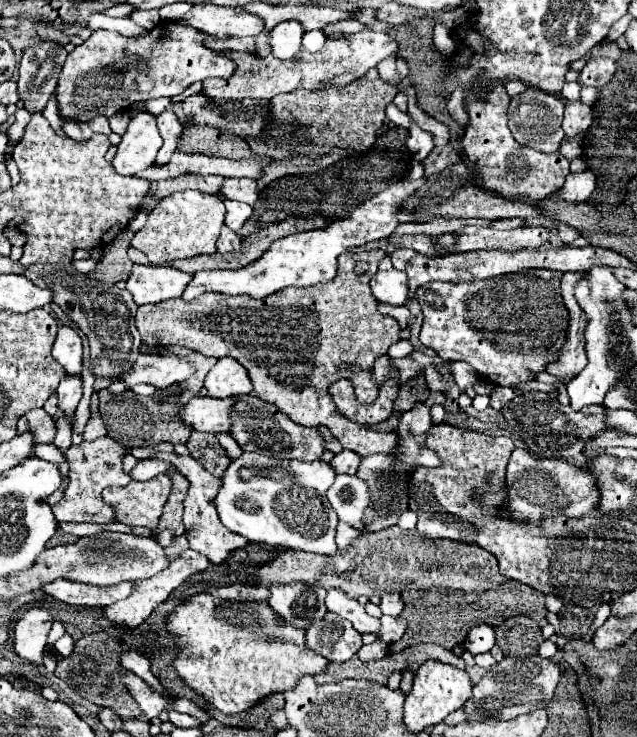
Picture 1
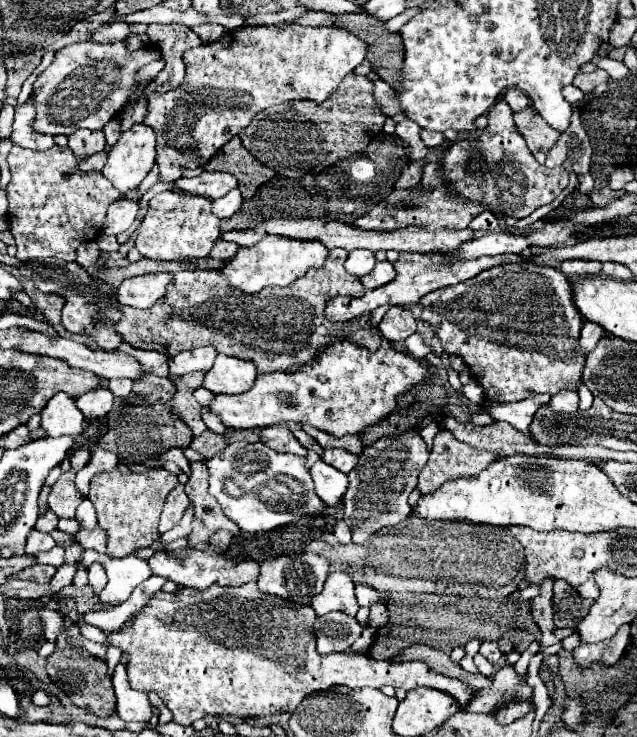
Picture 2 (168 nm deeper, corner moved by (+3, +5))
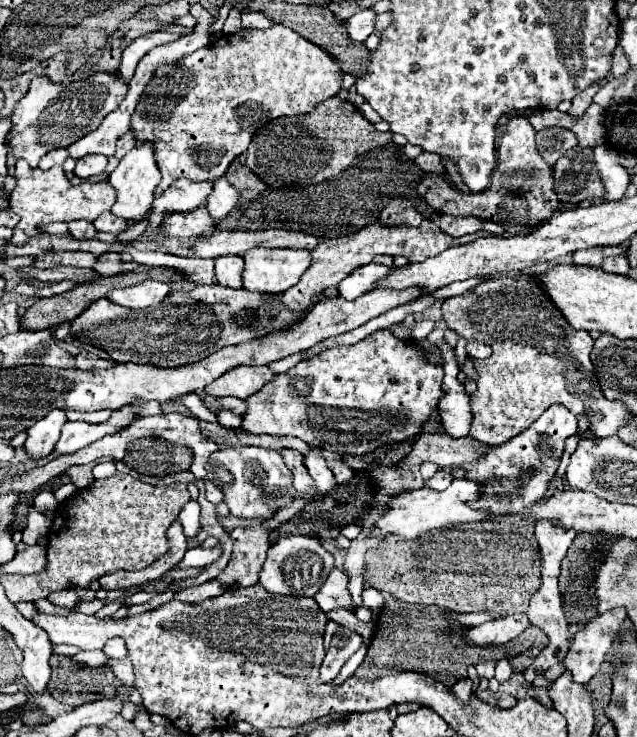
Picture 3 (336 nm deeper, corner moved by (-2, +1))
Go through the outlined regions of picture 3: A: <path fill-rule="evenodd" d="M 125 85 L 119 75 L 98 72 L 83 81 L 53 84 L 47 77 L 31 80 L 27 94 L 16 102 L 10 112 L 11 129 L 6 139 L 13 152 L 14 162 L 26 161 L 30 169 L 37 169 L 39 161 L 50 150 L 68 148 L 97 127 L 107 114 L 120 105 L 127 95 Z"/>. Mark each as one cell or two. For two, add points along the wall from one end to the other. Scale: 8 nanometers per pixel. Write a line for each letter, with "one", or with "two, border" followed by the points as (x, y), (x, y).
A: one

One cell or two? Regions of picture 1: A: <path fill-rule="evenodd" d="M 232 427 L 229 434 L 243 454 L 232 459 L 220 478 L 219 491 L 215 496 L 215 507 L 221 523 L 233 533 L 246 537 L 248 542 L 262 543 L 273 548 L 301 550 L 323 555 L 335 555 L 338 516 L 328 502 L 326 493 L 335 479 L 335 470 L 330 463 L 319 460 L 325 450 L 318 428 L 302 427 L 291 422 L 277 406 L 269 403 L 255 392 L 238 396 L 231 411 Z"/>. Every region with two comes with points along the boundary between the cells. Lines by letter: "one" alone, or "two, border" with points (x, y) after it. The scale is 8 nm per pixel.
A: two, border (243, 452), (255, 451), (277, 458), (305, 461), (318, 460)

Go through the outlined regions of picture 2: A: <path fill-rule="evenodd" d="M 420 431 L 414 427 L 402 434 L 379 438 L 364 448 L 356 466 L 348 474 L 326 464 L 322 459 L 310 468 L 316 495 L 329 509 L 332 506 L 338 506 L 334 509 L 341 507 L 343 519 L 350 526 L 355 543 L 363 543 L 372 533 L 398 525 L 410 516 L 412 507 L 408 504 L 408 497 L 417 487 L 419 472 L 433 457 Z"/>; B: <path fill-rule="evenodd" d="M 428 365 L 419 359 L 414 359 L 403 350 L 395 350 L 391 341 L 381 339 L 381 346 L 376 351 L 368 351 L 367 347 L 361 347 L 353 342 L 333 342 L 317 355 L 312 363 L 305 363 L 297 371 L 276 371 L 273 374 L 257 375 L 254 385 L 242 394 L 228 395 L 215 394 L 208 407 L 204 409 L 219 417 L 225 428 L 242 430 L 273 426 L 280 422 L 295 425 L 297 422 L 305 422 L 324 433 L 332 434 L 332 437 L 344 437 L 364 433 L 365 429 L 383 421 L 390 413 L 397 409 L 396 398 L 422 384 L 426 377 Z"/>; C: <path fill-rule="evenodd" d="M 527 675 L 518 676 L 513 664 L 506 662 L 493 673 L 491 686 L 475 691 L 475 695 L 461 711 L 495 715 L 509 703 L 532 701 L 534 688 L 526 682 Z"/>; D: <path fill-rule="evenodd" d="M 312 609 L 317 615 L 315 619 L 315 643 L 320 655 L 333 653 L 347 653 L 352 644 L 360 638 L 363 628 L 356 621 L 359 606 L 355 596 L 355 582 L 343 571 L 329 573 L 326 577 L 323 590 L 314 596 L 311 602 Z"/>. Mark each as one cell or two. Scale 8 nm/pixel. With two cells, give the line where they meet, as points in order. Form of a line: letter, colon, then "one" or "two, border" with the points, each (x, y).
A: two, border (347, 474), (348, 485), (347, 490), (343, 494), (341, 506)
B: one
C: one
D: two, border (317, 616), (338, 610), (354, 617)

